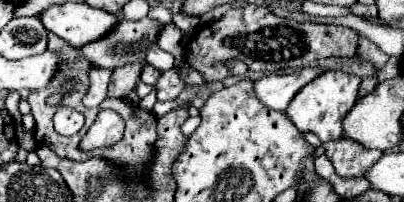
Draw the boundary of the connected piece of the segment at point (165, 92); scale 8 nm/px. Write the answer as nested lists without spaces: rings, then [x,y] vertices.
[[[174,69],[162,71],[158,81],[156,81],[156,93],[158,93],[158,101],[172,101],[180,95],[180,91],[184,89],[184,81],[178,77],[178,73]]]

